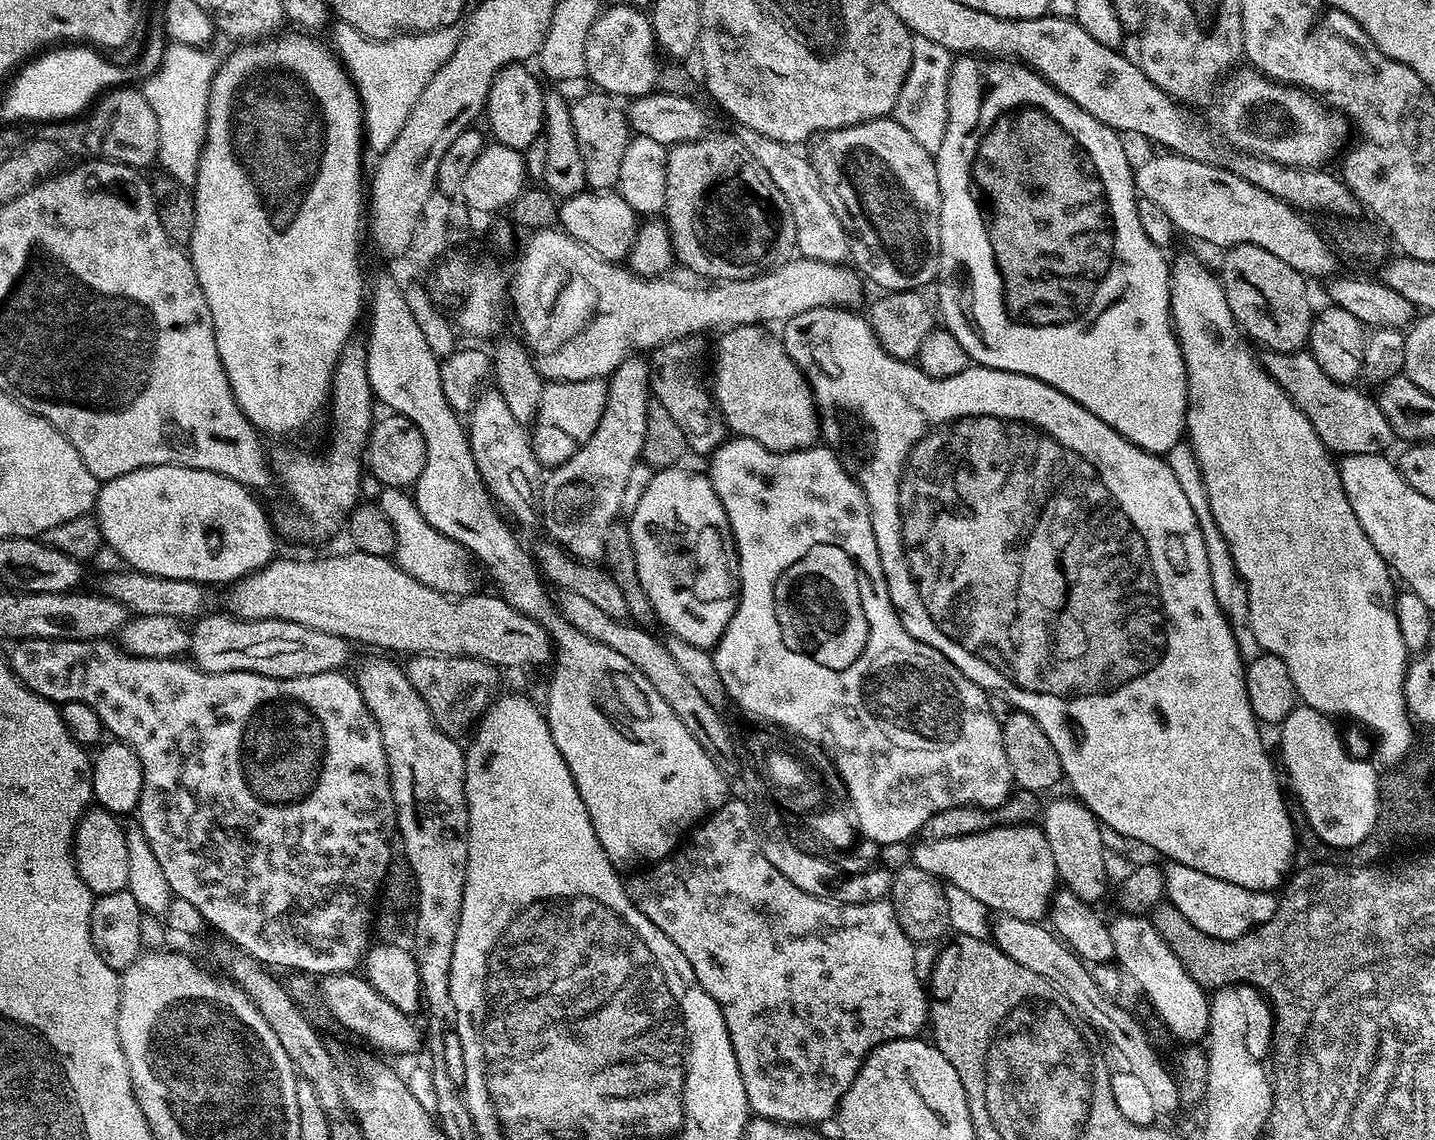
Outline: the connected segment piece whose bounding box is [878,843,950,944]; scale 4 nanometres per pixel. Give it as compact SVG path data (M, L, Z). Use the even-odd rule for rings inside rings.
M907 843L885 844L879 849L879 863L889 870L896 870L889 892L890 903L898 918L903 932L913 943L935 943L946 931L949 931L948 901L946 900L943 881L920 867L908 864L910 848ZM903 864L906 866L902 867ZM902 867L899 871L896 868Z

